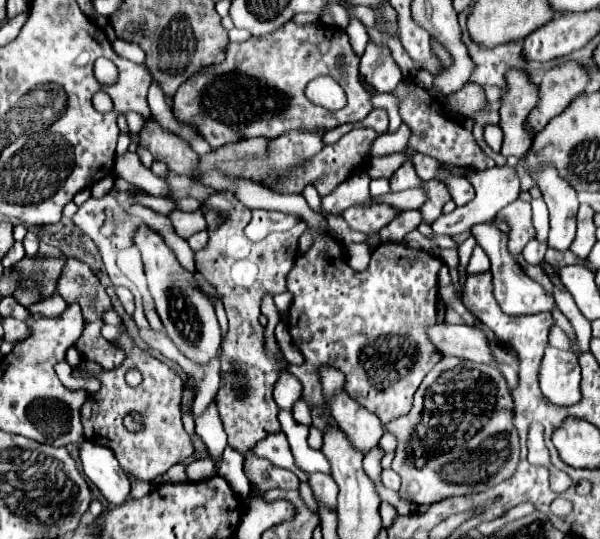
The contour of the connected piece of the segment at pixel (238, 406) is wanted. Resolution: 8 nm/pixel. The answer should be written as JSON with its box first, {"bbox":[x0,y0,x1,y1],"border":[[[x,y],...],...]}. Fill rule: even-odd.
{"bbox":[194,190,302,494],"border":[[[216,190],[204,202],[210,202],[210,204],[202,204],[202,208],[200,208],[204,218],[206,218],[206,222],[208,222],[210,240],[208,240],[206,248],[202,248],[200,252],[194,254],[194,264],[196,264],[196,270],[204,276],[204,280],[222,296],[222,302],[224,302],[224,308],[226,308],[226,316],[228,316],[228,332],[226,332],[222,348],[220,348],[220,378],[222,380],[220,380],[220,390],[216,394],[216,406],[218,406],[218,412],[220,412],[220,420],[222,420],[224,430],[228,434],[228,444],[244,456],[244,472],[246,472],[250,484],[260,494],[264,494],[266,490],[272,490],[272,488],[298,490],[300,488],[300,480],[296,476],[292,476],[290,470],[280,470],[280,468],[270,466],[268,460],[256,456],[252,450],[254,450],[256,442],[264,440],[268,434],[282,432],[282,426],[280,426],[280,420],[278,420],[278,412],[280,410],[278,410],[276,402],[272,400],[272,388],[274,388],[274,382],[278,380],[280,372],[286,368],[286,362],[284,362],[284,358],[280,354],[270,356],[266,352],[264,326],[258,322],[258,316],[260,316],[262,298],[266,294],[278,294],[278,292],[286,290],[286,276],[288,276],[288,272],[294,266],[294,258],[298,256],[296,250],[298,250],[298,238],[300,238],[302,230],[278,232],[278,234],[270,234],[262,242],[252,242],[244,234],[244,228],[246,228],[246,224],[252,218],[252,210],[246,208],[236,198],[234,192],[230,192],[230,190]]]}

